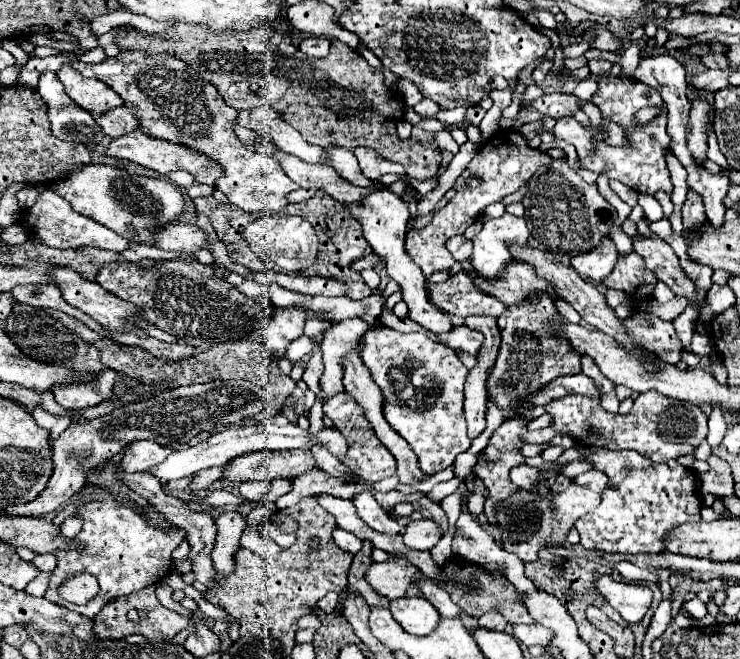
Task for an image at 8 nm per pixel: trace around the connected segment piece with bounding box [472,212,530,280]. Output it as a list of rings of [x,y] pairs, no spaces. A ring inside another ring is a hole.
[[[504,214],[496,220],[484,222],[484,228],[472,238],[474,242],[474,254],[472,254],[472,266],[488,280],[496,280],[496,276],[510,264],[514,258],[508,252],[506,242],[514,240],[524,244],[530,236],[530,230],[526,226],[524,218]]]

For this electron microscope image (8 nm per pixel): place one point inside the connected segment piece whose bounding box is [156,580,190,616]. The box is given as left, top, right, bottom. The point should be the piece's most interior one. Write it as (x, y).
(164, 592)

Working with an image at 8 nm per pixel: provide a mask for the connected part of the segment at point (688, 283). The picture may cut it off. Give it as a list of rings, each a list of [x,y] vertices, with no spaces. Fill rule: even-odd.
[[[636,234],[632,238],[632,246],[634,246],[634,252],[644,258],[646,266],[656,274],[656,278],[662,280],[676,296],[686,296],[690,304],[696,302],[694,282],[680,268],[680,260],[674,254],[670,244],[666,244],[656,234],[652,236]]]

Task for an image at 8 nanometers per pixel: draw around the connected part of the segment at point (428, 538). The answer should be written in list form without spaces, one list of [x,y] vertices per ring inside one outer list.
[[[416,520],[410,522],[404,530],[404,544],[412,550],[430,550],[438,540],[442,538],[442,532],[434,520]]]

